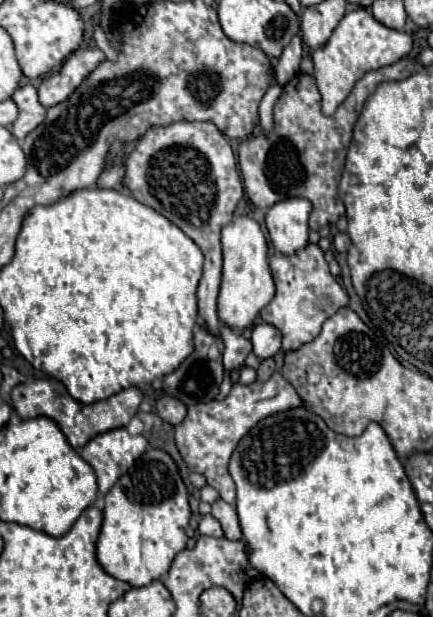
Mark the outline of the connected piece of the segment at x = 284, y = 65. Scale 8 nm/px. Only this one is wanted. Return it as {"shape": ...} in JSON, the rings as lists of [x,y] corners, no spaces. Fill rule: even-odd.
{"shape":[[[295,36],[291,44],[283,50],[279,64],[275,66],[275,76],[281,86],[285,86],[293,76],[299,74],[299,64],[301,64],[301,36]]]}

